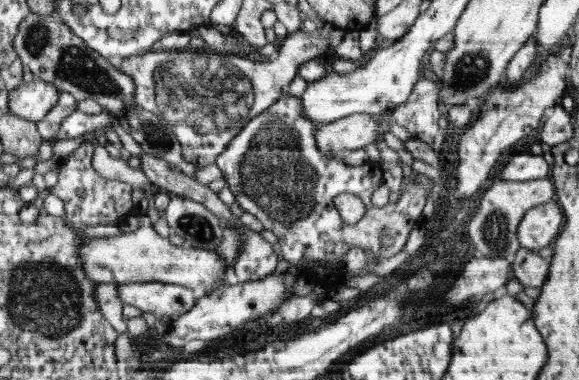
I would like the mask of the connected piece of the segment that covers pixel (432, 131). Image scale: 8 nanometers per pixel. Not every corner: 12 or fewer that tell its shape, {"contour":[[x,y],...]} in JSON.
{"contour":[[418,79],[408,100],[392,111],[396,124],[437,154],[438,86]]}

